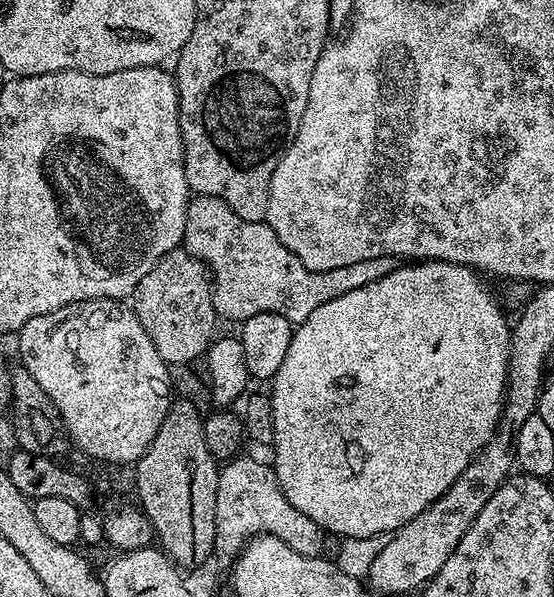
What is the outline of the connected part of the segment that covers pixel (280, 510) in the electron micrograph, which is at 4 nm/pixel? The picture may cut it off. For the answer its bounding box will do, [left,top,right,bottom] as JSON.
[215,457,326,560]

